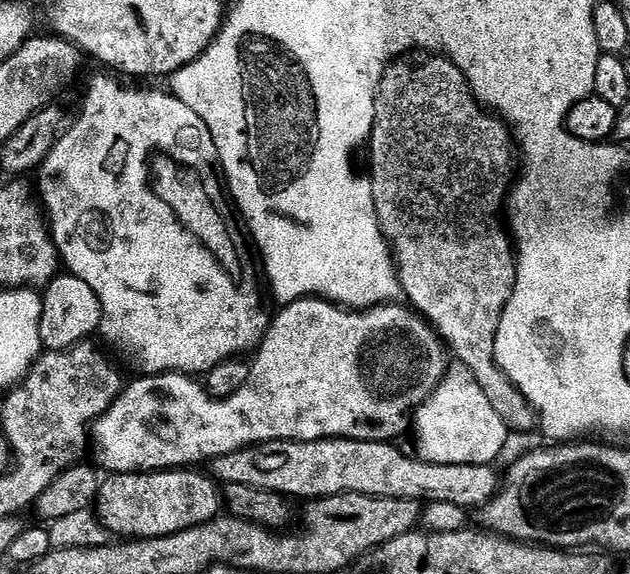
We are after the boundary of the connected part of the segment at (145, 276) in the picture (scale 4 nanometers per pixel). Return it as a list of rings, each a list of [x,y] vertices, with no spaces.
[[[98,75],[91,81],[90,88],[82,99],[82,112],[79,113],[78,120],[59,134],[42,166],[37,168],[36,195],[44,208],[50,237],[58,250],[61,266],[69,274],[80,277],[80,281],[85,281],[100,301],[102,306],[100,335],[103,335],[142,375],[177,373],[202,377],[226,359],[245,356],[245,351],[253,352],[266,336],[271,316],[266,315],[266,307],[262,304],[264,287],[263,284],[262,287],[258,284],[260,267],[256,262],[247,228],[243,220],[232,210],[231,200],[224,190],[224,183],[220,178],[218,150],[204,121],[200,121],[200,117],[196,117],[196,113],[192,113],[192,109],[188,109],[184,101],[174,98],[173,94],[165,90],[137,91],[134,87],[121,87],[116,80],[109,79],[114,77],[106,75]]]

